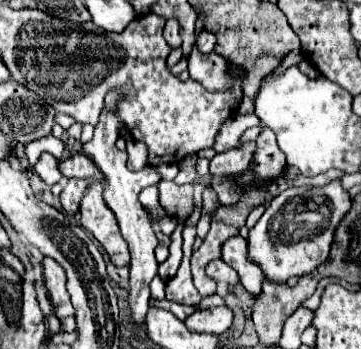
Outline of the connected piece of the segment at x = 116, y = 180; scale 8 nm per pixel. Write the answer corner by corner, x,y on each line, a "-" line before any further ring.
110,92
106,96
106,110
100,116
100,122
94,128
94,138
84,144
84,154
90,156
96,166
102,170
104,174
104,200
108,204
108,208
116,214
122,238
128,242
128,250
130,250
130,308
132,308
132,318
136,324
146,320
146,312
148,312
148,300
150,300
150,290
148,284
150,280
156,276
158,270
158,262
154,258
154,248
158,246
158,238
154,234
154,226
150,222
150,218
146,216
142,204
138,202
138,194
142,188
150,186
150,184
158,184
160,182
160,174
156,172
156,168
146,166
140,172
132,172
126,168
126,152
120,152
114,142
118,138
118,128
120,128
120,120
116,118
116,114
112,112
116,102
120,98
120,92

